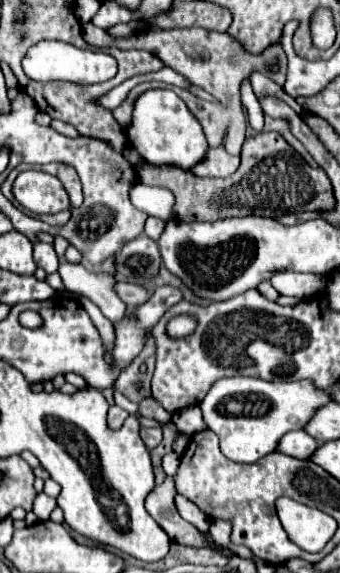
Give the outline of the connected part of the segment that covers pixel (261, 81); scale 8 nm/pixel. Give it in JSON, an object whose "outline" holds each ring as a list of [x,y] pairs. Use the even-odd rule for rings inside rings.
{"outline":[[[255,71],[250,76],[250,81],[258,99],[268,95],[276,96],[286,102],[298,114],[304,113],[303,108],[295,101],[295,99],[288,95],[282,87],[267,76]]]}

